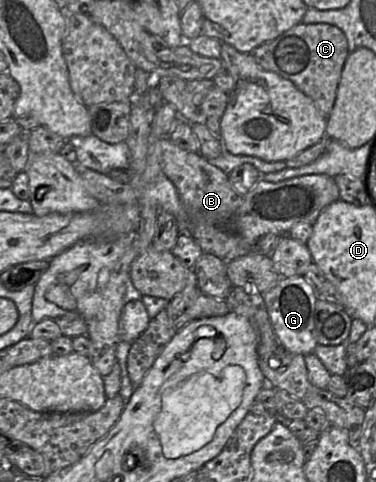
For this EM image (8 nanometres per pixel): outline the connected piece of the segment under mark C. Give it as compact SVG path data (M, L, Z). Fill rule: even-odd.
M299 23L274 40L255 48L251 54L258 65L293 82L310 97L320 114L328 118L335 103L342 70L348 57L348 43L342 30L327 24Z

